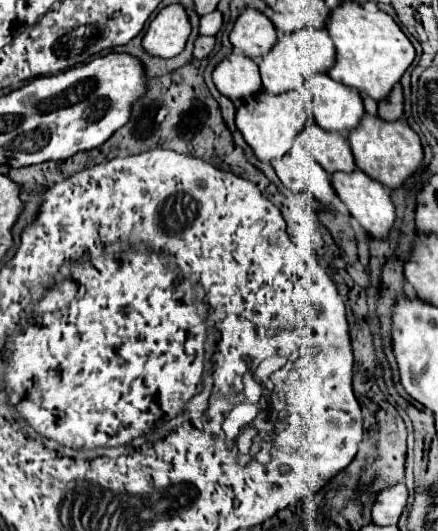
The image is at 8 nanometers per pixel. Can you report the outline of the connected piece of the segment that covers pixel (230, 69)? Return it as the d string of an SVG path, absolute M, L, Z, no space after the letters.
M234 49L226 55L212 73L216 89L226 95L236 107L242 105L252 93L262 89L258 63L250 57L244 57L240 49Z

